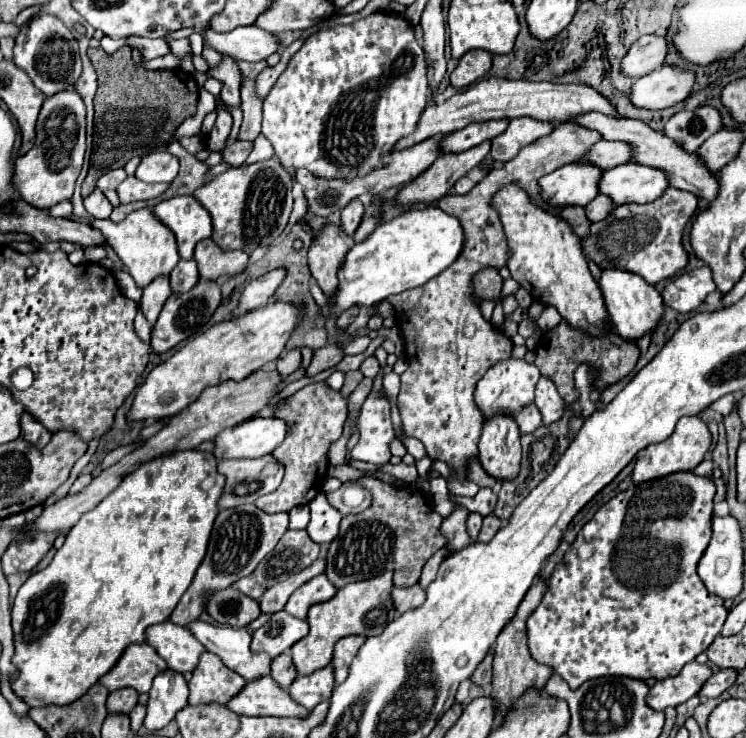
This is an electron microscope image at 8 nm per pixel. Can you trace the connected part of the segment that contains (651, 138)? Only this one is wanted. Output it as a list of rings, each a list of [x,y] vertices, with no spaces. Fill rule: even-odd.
[[[587,113],[581,117],[573,119],[575,123],[595,129],[603,135],[603,139],[607,141],[627,141],[635,147],[633,151],[633,161],[643,163],[643,165],[651,165],[657,169],[663,169],[665,173],[669,173],[669,181],[671,187],[683,189],[683,191],[691,191],[697,197],[703,197],[707,201],[713,201],[719,193],[719,179],[717,175],[713,175],[707,165],[703,165],[703,159],[697,153],[687,153],[685,149],[679,149],[679,145],[675,145],[675,141],[671,141],[669,137],[663,137],[661,131],[653,131],[647,123],[639,121],[639,119],[615,119],[615,117],[607,117],[603,113]]]

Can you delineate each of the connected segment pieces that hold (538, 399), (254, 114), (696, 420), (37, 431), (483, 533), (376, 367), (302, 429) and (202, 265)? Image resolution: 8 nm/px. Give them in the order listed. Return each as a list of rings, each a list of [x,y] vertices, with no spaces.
[[[549,377],[539,379],[537,389],[535,389],[535,405],[539,407],[539,411],[543,415],[543,425],[549,425],[563,415],[565,401],[557,393],[557,389]]]
[[[243,79],[241,85],[241,109],[243,109],[243,127],[239,133],[239,139],[251,139],[255,141],[255,137],[261,133],[261,119],[263,119],[263,111],[261,111],[261,101],[255,97],[255,89],[253,89],[253,81],[251,79]]]
[[[697,415],[681,417],[669,439],[665,439],[661,443],[651,443],[643,451],[639,451],[639,455],[635,459],[635,469],[633,469],[633,481],[643,483],[643,481],[663,477],[663,475],[675,473],[675,471],[695,469],[703,461],[709,445],[711,445],[711,433],[709,433],[707,425],[703,423],[703,419]]]
[[[23,413],[21,417],[21,437],[31,445],[35,445],[37,449],[43,449],[43,445],[47,445],[47,441],[51,439],[49,431],[39,421],[35,421],[29,413]]]
[[[487,515],[487,517],[483,519],[483,527],[481,527],[481,531],[479,531],[477,541],[481,541],[481,543],[491,541],[491,537],[499,531],[499,527],[501,527],[501,521],[499,521],[495,515]]]
[[[374,355],[367,357],[360,366],[364,377],[374,379],[380,370],[380,364]]]
[[[315,381],[291,395],[287,405],[283,405],[275,415],[289,421],[293,429],[289,431],[287,439],[273,451],[275,459],[285,465],[285,477],[279,489],[255,501],[255,505],[265,513],[291,511],[293,507],[305,505],[321,493],[329,469],[327,449],[343,433],[343,423],[347,419],[347,399],[343,399],[339,391],[328,387],[327,381]]]
[[[203,239],[195,247],[199,275],[209,281],[217,281],[223,275],[237,275],[247,267],[249,255],[245,251],[223,251],[211,239]]]

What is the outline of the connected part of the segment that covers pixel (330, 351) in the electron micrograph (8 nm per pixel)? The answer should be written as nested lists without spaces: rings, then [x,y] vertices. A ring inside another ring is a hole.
[[[329,343],[321,349],[315,349],[311,365],[307,367],[307,377],[315,377],[325,369],[333,369],[341,359],[343,359],[343,351],[335,343]]]

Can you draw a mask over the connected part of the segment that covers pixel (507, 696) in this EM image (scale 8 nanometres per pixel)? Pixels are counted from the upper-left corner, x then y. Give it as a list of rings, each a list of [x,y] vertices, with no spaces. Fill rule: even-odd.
[[[537,579],[533,583],[533,587],[527,591],[525,599],[519,603],[517,613],[513,615],[513,619],[503,627],[503,631],[497,637],[495,643],[495,659],[493,659],[493,697],[497,701],[497,713],[503,717],[511,703],[521,697],[525,693],[525,689],[529,687],[543,687],[547,683],[547,679],[551,677],[553,669],[549,665],[539,665],[533,657],[531,651],[527,649],[527,617],[531,617],[531,613],[537,609],[541,597],[547,591],[547,581],[545,579]]]

